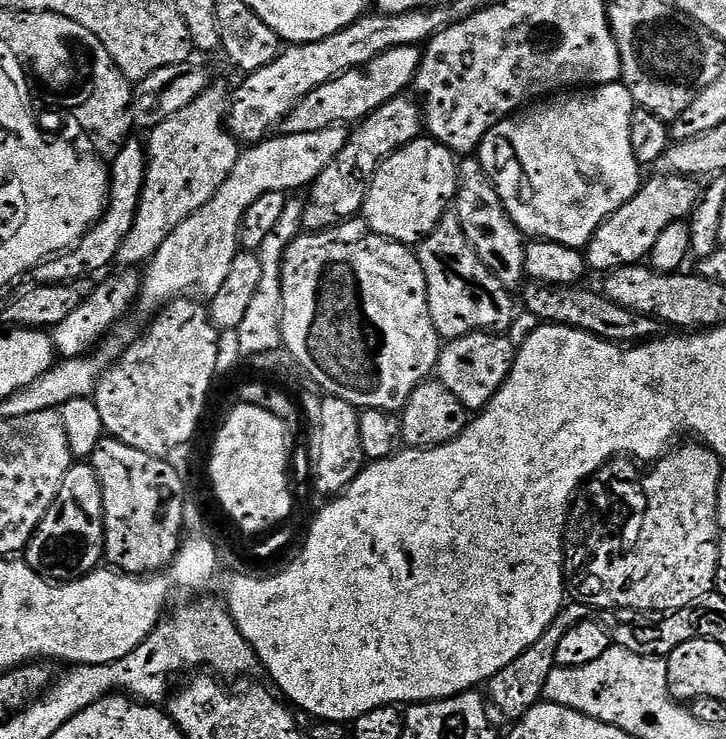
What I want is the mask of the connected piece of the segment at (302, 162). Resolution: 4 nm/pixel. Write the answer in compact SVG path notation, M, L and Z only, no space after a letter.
M340 122L329 124L324 128L314 128L309 132L288 130L285 133L285 136L269 135L267 138L245 147L241 151L234 170L226 178L226 182L222 182L222 186L214 194L214 198L210 198L210 202L206 202L198 211L186 217L168 235L166 242L162 242L162 246L147 265L148 273L143 273L138 308L149 314L155 313L161 306L183 297L180 296L183 292L188 292L191 288L196 287L200 287L208 298L214 298L218 294L218 290L222 290L222 282L226 282L226 274L230 274L230 266L234 262L237 252L241 251L240 232L244 227L244 215L250 210L250 206L254 206L254 202L258 202L258 198L262 198L262 194L266 194L270 190L296 190L299 189L296 188L299 184L311 185L316 176L322 174L322 170L326 170L326 166L330 166L330 162L334 162L334 158L342 150L342 146L346 146L350 135L349 129Z

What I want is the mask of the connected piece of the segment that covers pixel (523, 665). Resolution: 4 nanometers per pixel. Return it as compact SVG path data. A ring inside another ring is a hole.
M569 603L557 614L552 625L542 634L542 638L538 638L538 642L534 642L534 646L530 646L522 654L518 654L518 658L514 658L514 662L510 662L510 666L506 666L497 676L487 681L486 690L490 695L491 703L495 707L497 704L512 719L512 722L519 721L520 717L527 714L534 704L541 703L546 678L550 678L550 670L554 670L558 666L556 655L558 654L558 642L562 642L562 634L566 634L566 630L570 630L570 626L574 626L579 620L585 619L585 605L580 604Z

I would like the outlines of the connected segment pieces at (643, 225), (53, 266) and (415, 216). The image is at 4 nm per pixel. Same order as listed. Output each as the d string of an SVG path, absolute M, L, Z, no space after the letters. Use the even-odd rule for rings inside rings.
M656 174L653 180L645 179L641 183L640 189L634 194L634 198L625 202L610 218L606 218L602 222L602 226L598 226L598 230L586 245L587 263L591 267L593 264L596 268L605 267L604 269L607 269L608 260L616 260L612 262L620 264L635 264L643 261L651 253L654 242L658 242L658 234L662 234L662 230L666 230L666 226L670 226L670 222L691 217L692 209L700 200L702 191L701 185L699 183L696 185L695 182L697 181L691 175L681 174Z
M129 138L120 145L115 153L116 161L110 164L110 183L104 215L92 225L86 234L82 250L65 255L63 258L49 258L36 265L34 279L39 281L53 281L56 278L66 278L69 273L80 274L84 268L98 266L99 263L110 264L116 260L118 250L130 234L130 226L134 226L140 199L144 196L144 183L148 174L149 149L137 138Z
M421 138L411 140L404 148L393 152L391 156L380 163L380 169L372 177L368 185L368 196L364 199L363 215L370 221L371 227L381 236L388 236L391 240L412 242L412 239L423 238L434 231L436 223L449 211L455 201L460 186L461 169L458 160L447 144L436 138Z

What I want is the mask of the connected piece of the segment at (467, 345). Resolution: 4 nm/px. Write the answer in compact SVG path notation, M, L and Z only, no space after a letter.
M492 330L465 331L457 340L447 341L441 347L438 379L469 410L479 410L492 401L494 394L498 394L498 390L506 382L512 364L516 361L517 351L517 345L512 345L504 334L497 334Z

